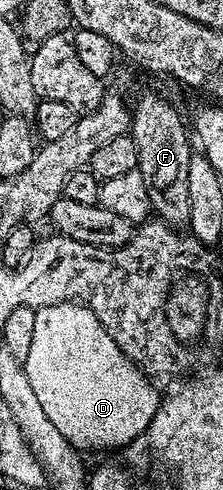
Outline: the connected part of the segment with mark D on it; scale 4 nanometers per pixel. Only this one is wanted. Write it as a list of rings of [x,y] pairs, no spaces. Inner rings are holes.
[[[63,302],[53,306],[42,306],[36,310],[34,316],[34,341],[30,344],[30,352],[23,359],[23,364],[26,376],[29,377],[30,385],[34,388],[34,393],[38,396],[43,411],[49,416],[51,423],[81,452],[87,452],[87,450],[112,450],[115,446],[131,447],[138,436],[146,433],[148,425],[154,420],[162,401],[162,394],[159,394],[152,387],[153,379],[145,374],[135,362],[132,362],[131,359],[124,355],[122,348],[113,340],[110,332],[106,330],[92,309],[89,306],[81,306],[78,302]]]

